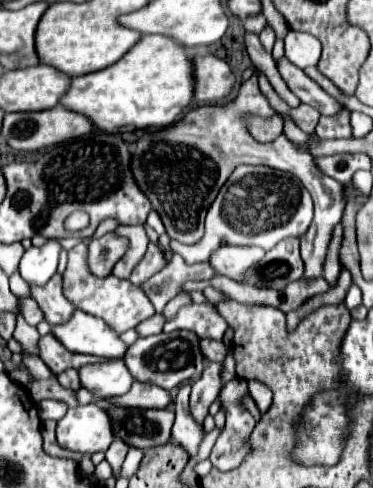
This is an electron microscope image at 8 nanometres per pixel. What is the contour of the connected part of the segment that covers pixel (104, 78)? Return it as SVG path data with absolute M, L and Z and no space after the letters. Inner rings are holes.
M143 35L141 41L107 69L75 77L61 105L87 115L107 133L153 131L177 123L195 97L193 55L167 35Z

